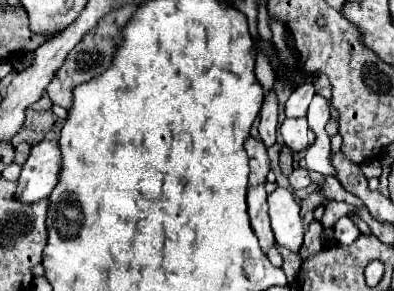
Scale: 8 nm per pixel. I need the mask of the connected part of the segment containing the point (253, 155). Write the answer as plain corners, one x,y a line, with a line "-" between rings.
247,138
245,140
245,152
249,156
249,186
255,184
263,184
269,168
269,158
267,158
267,148
263,148
263,142
255,140
255,138

